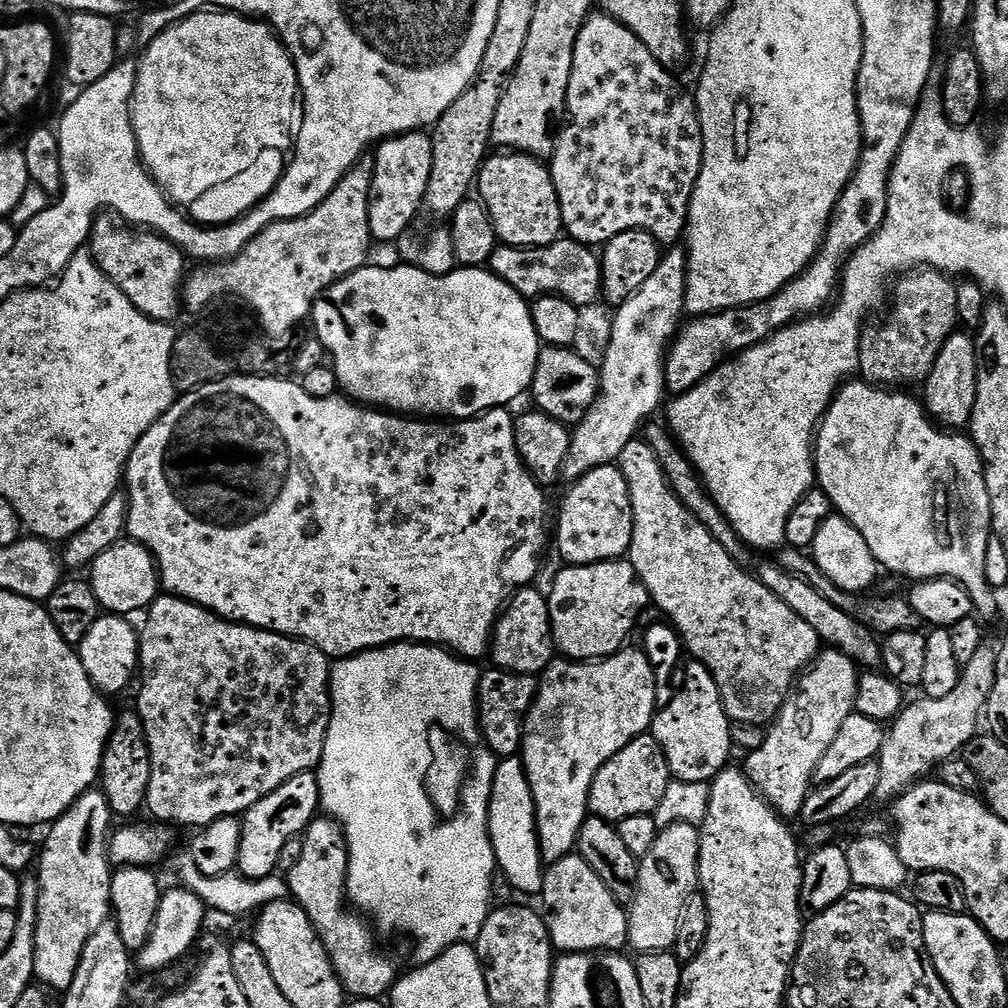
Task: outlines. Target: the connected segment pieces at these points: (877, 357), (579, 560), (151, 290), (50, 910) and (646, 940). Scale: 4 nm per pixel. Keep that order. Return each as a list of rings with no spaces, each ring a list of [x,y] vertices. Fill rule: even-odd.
[[[922,268],[913,270],[897,279],[894,284],[894,291],[890,296],[890,308],[892,304],[892,313],[888,316],[888,321],[885,324],[876,324],[865,327],[860,334],[860,366],[858,369],[858,376],[865,384],[875,384],[878,388],[886,388],[889,390],[899,389],[901,386],[908,386],[904,384],[916,384],[927,380],[930,370],[934,370],[934,362],[938,362],[938,354],[942,354],[942,346],[946,346],[946,338],[950,338],[952,333],[957,331],[960,320],[960,292],[956,289],[957,281],[953,277],[936,271],[935,268]]]
[[[604,464],[590,470],[584,477],[575,481],[564,496],[560,517],[555,517],[556,548],[560,551],[563,563],[568,566],[577,564],[600,564],[604,560],[618,560],[627,557],[628,547],[632,544],[632,503],[630,490],[623,474],[616,464]]]
[[[101,214],[96,217],[96,225],[92,227],[90,237],[90,251],[96,264],[108,275],[110,282],[134,302],[134,306],[150,320],[175,321],[175,316],[182,312],[182,289],[186,279],[184,263],[186,257],[180,247],[172,244],[165,236],[157,236],[152,230],[137,230],[132,226],[125,226],[115,215]]]
[[[89,790],[78,797],[47,829],[44,853],[38,856],[40,884],[36,893],[30,968],[40,979],[37,981],[53,993],[68,991],[86,946],[101,926],[109,923],[114,865],[108,859],[108,841],[113,831],[112,807],[100,790]]]
[[[690,824],[660,829],[650,854],[640,860],[638,890],[628,912],[628,943],[633,953],[666,952],[676,947],[678,922],[700,883],[700,830]]]

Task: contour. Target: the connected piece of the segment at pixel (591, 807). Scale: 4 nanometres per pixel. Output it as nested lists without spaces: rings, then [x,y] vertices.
[[[650,734],[639,736],[621,752],[614,754],[614,758],[607,760],[602,770],[598,770],[590,786],[588,811],[591,815],[613,822],[634,818],[634,814],[653,815],[673,779],[668,759],[660,743]]]

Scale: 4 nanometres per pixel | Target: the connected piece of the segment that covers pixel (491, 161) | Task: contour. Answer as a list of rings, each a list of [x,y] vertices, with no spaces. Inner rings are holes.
[[[519,152],[492,154],[484,161],[478,177],[478,199],[494,222],[497,241],[509,248],[541,248],[561,239],[564,223],[551,171],[539,159]]]

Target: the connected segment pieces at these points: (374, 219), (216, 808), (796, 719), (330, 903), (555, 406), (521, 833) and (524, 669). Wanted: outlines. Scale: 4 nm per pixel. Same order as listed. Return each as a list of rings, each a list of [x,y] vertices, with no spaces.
[[[427,131],[403,132],[401,136],[390,136],[381,140],[374,152],[376,165],[372,171],[372,193],[368,199],[368,217],[373,241],[396,240],[416,220],[424,208],[424,195],[430,186],[430,174],[434,166],[432,137]]]
[[[161,594],[146,609],[143,617],[144,628],[139,629],[140,667],[138,680],[140,697],[134,704],[140,714],[140,721],[146,730],[146,742],[150,750],[150,790],[147,811],[152,811],[151,819],[164,826],[177,826],[199,830],[227,816],[239,817],[253,808],[264,796],[269,796],[278,786],[290,782],[300,772],[313,771],[324,757],[324,743],[332,717],[332,694],[330,691],[330,660],[307,640],[297,640],[294,636],[283,636],[281,632],[268,632],[265,628],[251,628],[248,624],[236,624],[224,620],[216,613],[192,604],[180,596]]]
[[[835,650],[821,651],[807,671],[796,681],[795,691],[780,707],[780,715],[767,729],[768,737],[761,742],[760,749],[749,754],[746,765],[749,780],[755,784],[756,791],[771,804],[772,809],[781,816],[793,818],[792,816],[799,817],[803,813],[808,793],[814,788],[818,762],[822,762],[826,750],[830,750],[830,742],[838,738],[838,730],[842,730],[842,722],[846,722],[846,718],[850,718],[856,712],[859,681],[858,665],[850,657]]]
[[[317,818],[308,823],[302,833],[302,839],[304,841],[302,858],[298,858],[298,863],[286,873],[291,899],[306,912],[310,922],[315,926],[345,993],[357,1000],[380,1000],[387,997],[398,979],[398,971],[396,972],[395,962],[376,945],[377,933],[370,927],[369,921],[359,911],[350,907],[348,899],[348,837],[344,834],[344,827],[334,819]]]
[[[541,347],[540,357],[534,370],[534,378],[530,389],[530,397],[539,411],[550,418],[569,426],[575,426],[584,419],[584,415],[600,394],[600,369],[591,364],[584,356],[572,352],[571,347]]]
[[[520,756],[501,759],[496,765],[496,777],[488,811],[488,833],[496,855],[499,871],[520,892],[532,896],[543,893],[546,861],[540,854],[540,838],[536,833],[536,807],[530,790],[528,774]]]
[[[536,586],[520,589],[512,595],[510,603],[501,611],[496,629],[492,632],[491,663],[504,672],[539,677],[551,666],[556,655],[547,595],[543,591],[539,592]]]

